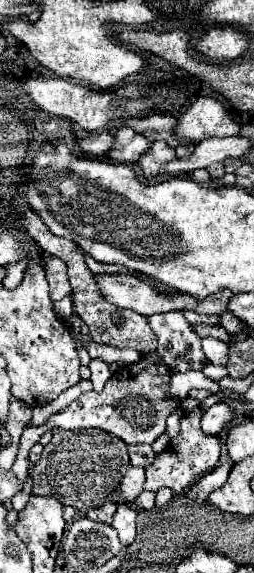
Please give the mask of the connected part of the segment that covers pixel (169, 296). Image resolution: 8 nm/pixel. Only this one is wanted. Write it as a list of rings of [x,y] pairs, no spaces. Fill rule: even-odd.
[[[117,273],[117,275],[95,275],[97,279],[97,285],[101,289],[101,293],[105,295],[105,299],[121,309],[131,309],[135,313],[141,313],[145,317],[149,315],[155,315],[155,313],[167,313],[167,311],[195,311],[195,313],[205,313],[205,315],[211,315],[211,313],[223,313],[227,311],[227,303],[233,299],[233,293],[231,291],[219,291],[211,297],[205,297],[203,301],[197,299],[197,297],[191,297],[191,295],[185,295],[185,293],[175,293],[175,291],[167,291],[167,293],[161,293],[155,285],[139,279],[137,275],[133,273]]]

